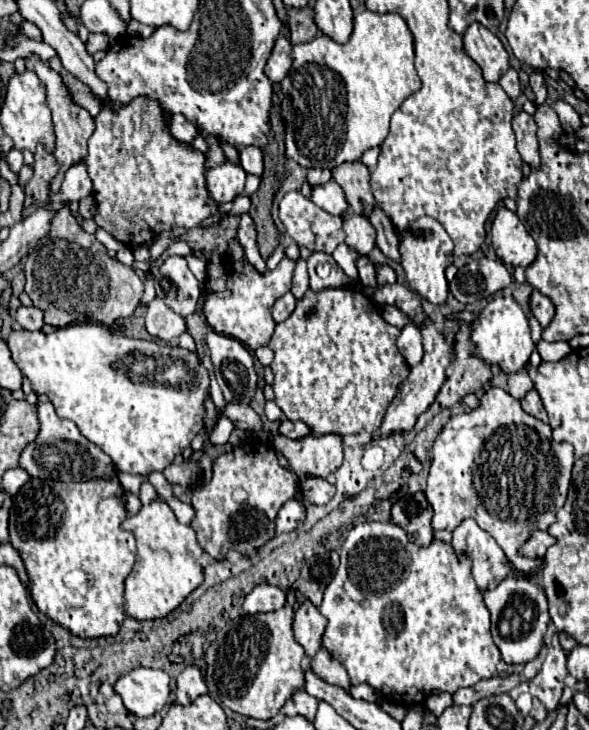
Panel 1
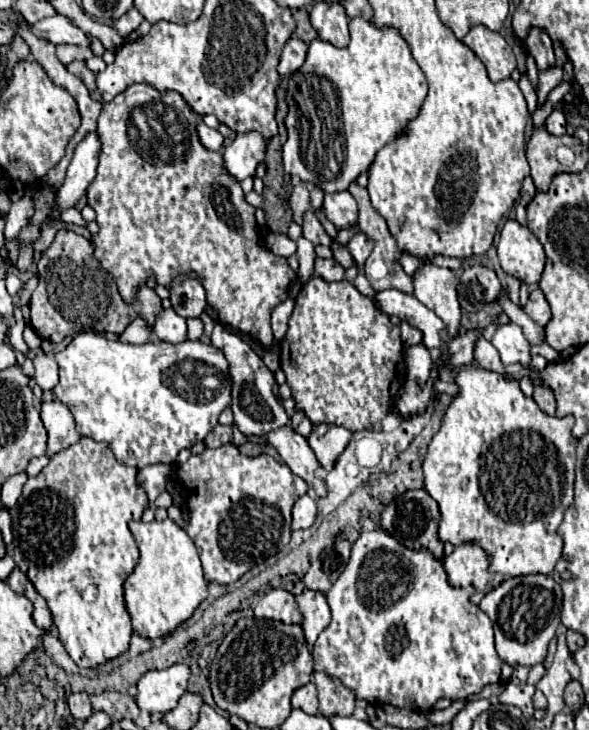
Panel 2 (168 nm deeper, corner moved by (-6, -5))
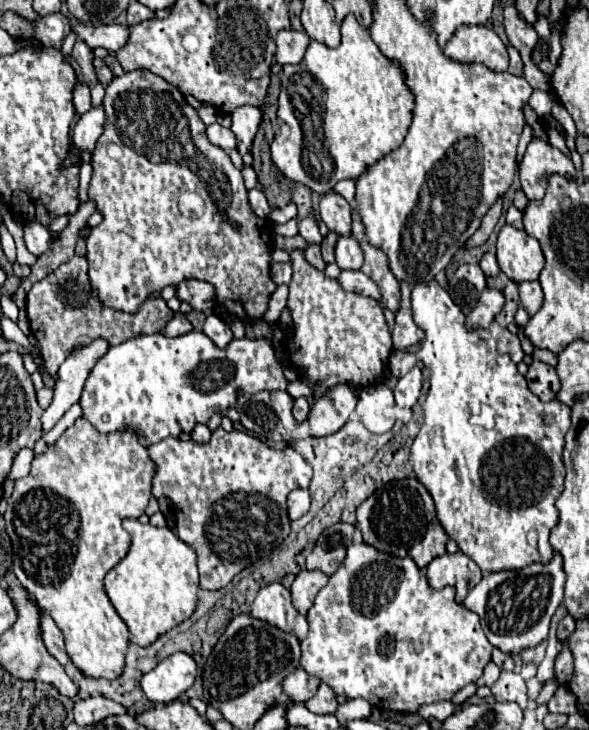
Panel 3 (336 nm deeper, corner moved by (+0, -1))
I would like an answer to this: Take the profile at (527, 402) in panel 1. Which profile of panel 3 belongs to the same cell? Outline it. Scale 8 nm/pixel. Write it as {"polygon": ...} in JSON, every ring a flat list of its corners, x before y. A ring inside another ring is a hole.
{"polygon":[[532,361,526,381,528,381,528,389,540,401,552,401,556,397,556,391,560,389,560,379,556,379,554,367,550,367,542,361]]}

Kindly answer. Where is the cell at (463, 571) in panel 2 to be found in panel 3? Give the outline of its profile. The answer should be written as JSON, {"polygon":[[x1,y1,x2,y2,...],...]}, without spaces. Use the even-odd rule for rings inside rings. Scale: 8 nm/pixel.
{"polygon":[[462,551,446,553,442,557,436,557,426,567,426,575,428,575,430,587,434,587,434,589,442,589,446,585,454,585,458,603,462,603,464,597,482,579,480,567,470,557,466,557]]}

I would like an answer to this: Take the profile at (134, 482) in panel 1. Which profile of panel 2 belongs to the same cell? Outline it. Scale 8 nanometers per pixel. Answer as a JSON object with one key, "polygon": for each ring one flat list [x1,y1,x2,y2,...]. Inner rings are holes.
{"polygon":[[226,443,218,449,206,449,200,455,190,455,190,459,184,465,156,463,154,467,140,469,138,479,144,485,144,491,148,493,150,505,166,489,166,481,170,479,170,475,176,475,178,481,184,483,184,487,186,487,186,505,188,505,188,513,190,513,188,537,200,549,204,579,210,583,212,581,220,583,220,585,236,583,254,565,260,565,268,557,274,557,278,551,282,551,290,543,292,505,298,497,306,495,306,491,308,491,308,483,302,477,294,475,288,465,278,463,270,455,244,457,244,455,240,455,240,451,234,443]]}

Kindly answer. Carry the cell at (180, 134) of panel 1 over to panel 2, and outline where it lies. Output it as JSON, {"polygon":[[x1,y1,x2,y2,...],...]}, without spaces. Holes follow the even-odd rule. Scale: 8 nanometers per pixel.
{"polygon":[[204,121,198,123,198,135,200,135,200,141,206,149,210,151,222,151,222,143,224,143,224,137,220,135,220,131,216,129,210,129,208,125,204,125]]}

